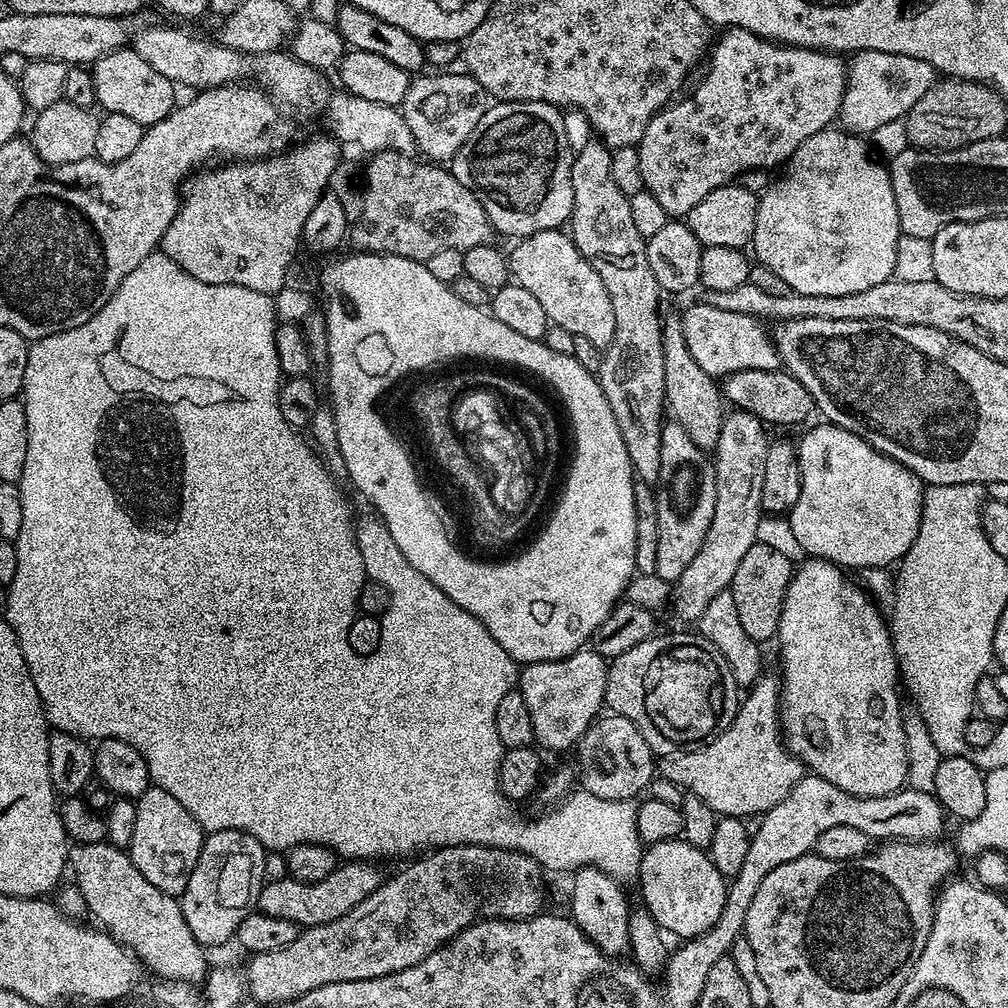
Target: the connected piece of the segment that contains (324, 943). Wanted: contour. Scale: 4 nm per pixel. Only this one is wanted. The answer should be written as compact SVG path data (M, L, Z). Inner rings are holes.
M455 844L449 848L438 848L429 851L427 854L405 864L408 865L401 872L396 872L393 876L389 875L384 883L378 886L378 890L374 890L374 894L370 894L370 898L362 898L362 902L358 902L358 906L354 906L354 910L350 910L350 914L342 914L342 918L334 918L334 922L326 922L322 926L303 929L300 936L294 938L294 942L290 942L290 946L286 946L282 950L255 953L249 959L252 961L248 964L248 976L246 972L247 995L249 997L253 996L260 1004L278 1006L282 1002L290 1002L302 994L310 994L310 990L318 990L318 986L326 986L334 982L358 982L366 978L378 978L391 972L406 970L410 966L422 962L422 958L434 954L434 950L438 950L443 944L450 943L457 934L462 930L466 930L468 926L475 924L478 920L529 920L532 916L541 915L543 908L540 907L544 904L544 896L540 891L544 888L546 872L534 858L530 858L521 852L506 850L505 848L478 846L477 844Z

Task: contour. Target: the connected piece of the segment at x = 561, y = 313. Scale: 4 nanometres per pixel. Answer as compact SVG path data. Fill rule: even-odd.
M546 230L533 236L525 236L513 252L507 253L508 270L511 279L521 284L534 294L548 315L549 324L562 326L562 330L570 330L578 338L587 338L602 350L614 338L614 306L610 306L610 294L606 294L606 286L602 286L602 278L598 278L598 270L590 266L590 262L578 250L571 235L564 230Z

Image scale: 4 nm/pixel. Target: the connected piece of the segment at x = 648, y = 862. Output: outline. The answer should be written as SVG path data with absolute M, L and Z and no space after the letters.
M682 838L647 845L640 857L638 885L644 895L643 907L668 934L695 938L708 932L718 922L728 901L726 877L714 866L711 856L702 848L690 846Z

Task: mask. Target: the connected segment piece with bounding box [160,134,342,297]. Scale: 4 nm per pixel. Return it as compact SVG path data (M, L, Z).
M331 135L312 136L309 140L302 141L293 152L291 152L291 150L285 150L279 154L273 154L267 157L267 159L261 158L247 162L224 162L221 163L224 164L221 168L209 167L207 170L204 170L209 170L209 172L201 171L199 174L193 175L191 179L187 181L186 187L183 189L180 209L174 218L174 222L170 222L166 234L160 240L160 248L164 255L172 259L186 274L198 278L198 282L246 286L250 290L258 290L262 294L275 297L276 292L285 288L289 283L288 267L291 266L292 259L296 256L296 251L301 251L306 218L310 218L310 210L314 210L314 205L317 204L318 198L322 198L322 194L329 191L331 184L328 183L331 182L332 175L335 174L336 167L340 164L340 151L342 151L340 141Z

